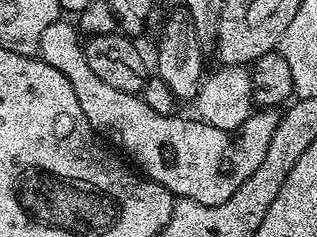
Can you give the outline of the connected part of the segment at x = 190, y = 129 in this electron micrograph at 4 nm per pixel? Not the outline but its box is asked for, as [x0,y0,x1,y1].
[37,17,279,205]

